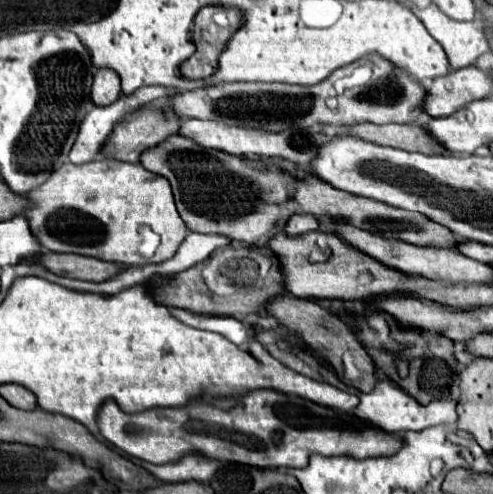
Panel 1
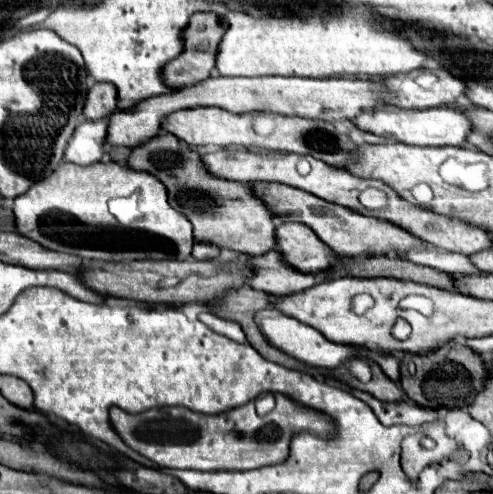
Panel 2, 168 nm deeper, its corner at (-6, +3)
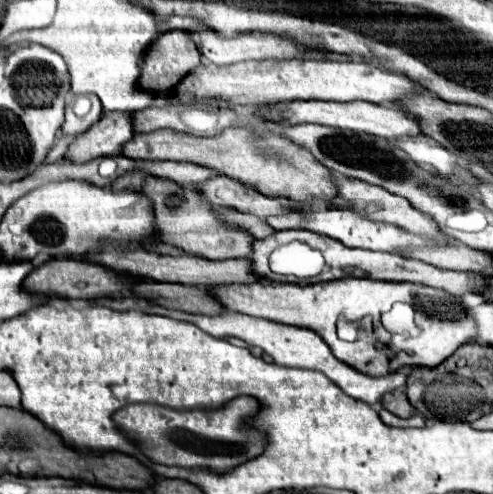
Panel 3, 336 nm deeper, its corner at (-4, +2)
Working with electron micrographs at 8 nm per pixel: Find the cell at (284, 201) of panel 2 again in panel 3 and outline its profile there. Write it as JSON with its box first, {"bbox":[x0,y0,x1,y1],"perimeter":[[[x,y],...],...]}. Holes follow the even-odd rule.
{"bbox":[196,175,296,219],"perimeter":[[[226,175],[212,177],[206,183],[196,185],[196,187],[202,189],[202,193],[208,197],[208,201],[212,205],[232,207],[232,209],[242,211],[242,213],[252,213],[260,219],[268,219],[272,215],[296,213],[296,209],[292,209],[292,205],[290,205],[290,199],[262,195],[254,187],[244,185],[240,181],[234,181]]]}

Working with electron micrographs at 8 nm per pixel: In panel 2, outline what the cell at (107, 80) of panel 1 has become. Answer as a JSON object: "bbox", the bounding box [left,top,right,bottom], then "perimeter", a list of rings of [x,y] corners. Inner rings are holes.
{"bbox":[84,82,116,120],"perimeter":[[[96,82],[86,96],[84,102],[84,116],[88,120],[102,120],[106,116],[110,116],[116,110],[116,90],[112,88],[112,84],[100,84]]]}

